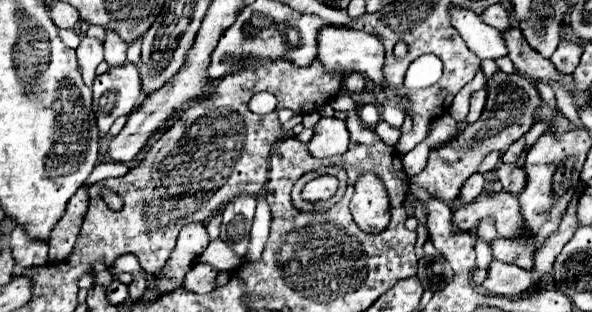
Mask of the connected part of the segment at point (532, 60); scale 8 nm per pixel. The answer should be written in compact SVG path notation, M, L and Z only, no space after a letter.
M507 28L505 32L501 32L501 36L505 36L505 46L509 48L509 58L515 64L515 68L519 70L519 74L523 74L525 78L533 78L533 80L559 80L565 88L571 86L571 76L561 76L553 64L543 58L537 56L537 52L533 52L533 48L529 48L529 44L525 44L525 38L521 36L519 28Z

